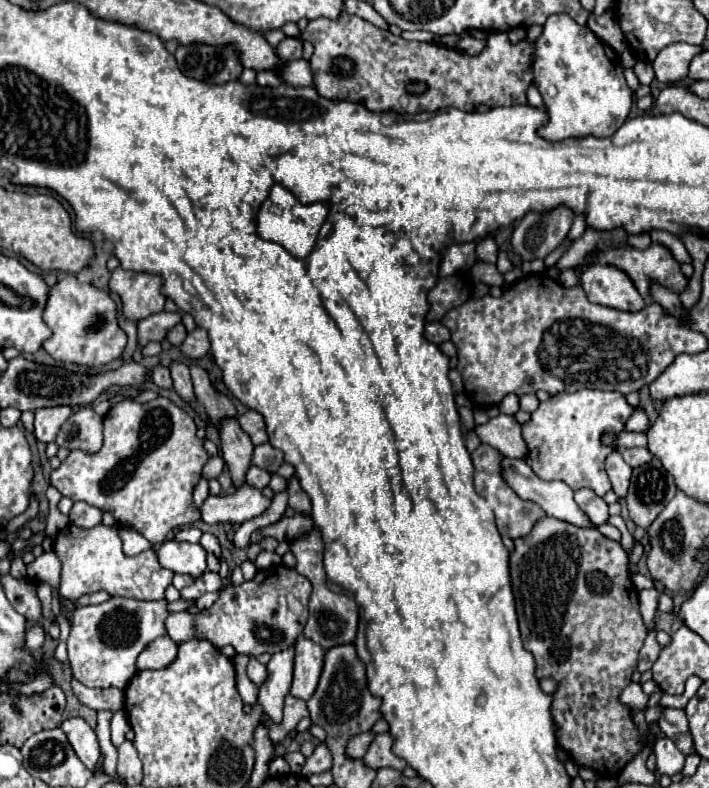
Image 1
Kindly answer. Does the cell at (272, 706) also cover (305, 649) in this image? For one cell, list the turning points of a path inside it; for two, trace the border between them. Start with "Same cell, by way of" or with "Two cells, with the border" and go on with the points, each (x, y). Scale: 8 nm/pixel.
Two cells, with the border (289, 694), (293, 681), (295, 648)

